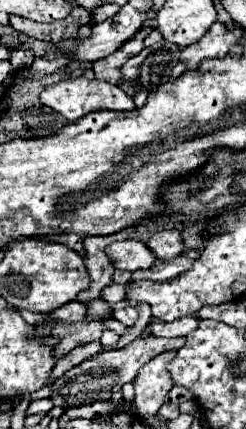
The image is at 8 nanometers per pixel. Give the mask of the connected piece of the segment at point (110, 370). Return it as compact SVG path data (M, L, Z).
M144 336L144 338L136 338L134 342L130 342L126 348L120 350L108 350L102 352L98 356L94 356L92 360L84 360L82 364L74 366L72 370L68 370L60 380L54 382L54 394L52 394L52 402L56 406L66 406L66 408L74 408L74 406L84 406L84 404L92 404L96 400L108 400L114 392L120 392L124 384L134 382L138 370L152 360L154 356L166 352L166 350L178 350L186 344L186 338L154 338L154 336Z

